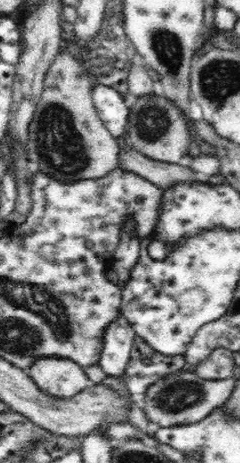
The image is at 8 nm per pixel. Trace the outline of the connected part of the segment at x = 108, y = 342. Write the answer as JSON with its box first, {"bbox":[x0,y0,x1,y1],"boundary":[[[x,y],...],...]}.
{"bbox":[99,314,137,379],"boundary":[[[118,314],[116,321],[106,330],[99,361],[102,371],[107,376],[118,379],[124,376],[135,337],[137,335],[132,326],[122,314]]]}

